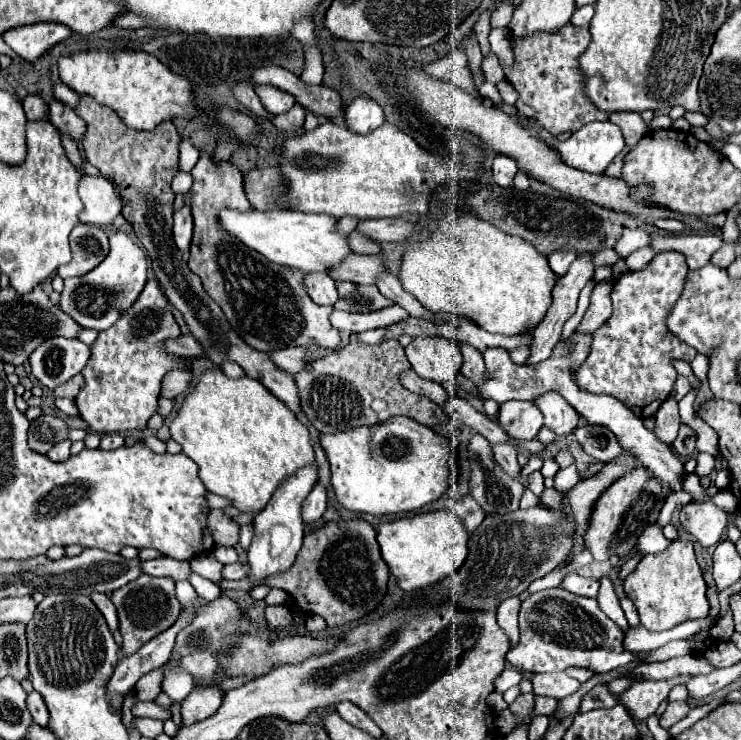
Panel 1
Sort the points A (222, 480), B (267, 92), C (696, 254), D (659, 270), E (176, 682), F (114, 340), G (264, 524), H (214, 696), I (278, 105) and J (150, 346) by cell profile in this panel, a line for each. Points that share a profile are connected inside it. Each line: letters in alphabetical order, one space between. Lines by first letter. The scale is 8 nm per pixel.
A
B I
C
D
E
F J
G
H

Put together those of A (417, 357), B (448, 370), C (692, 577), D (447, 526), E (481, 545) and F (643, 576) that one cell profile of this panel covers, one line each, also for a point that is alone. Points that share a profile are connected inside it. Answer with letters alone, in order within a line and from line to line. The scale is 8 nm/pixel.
A B
C F
D
E

